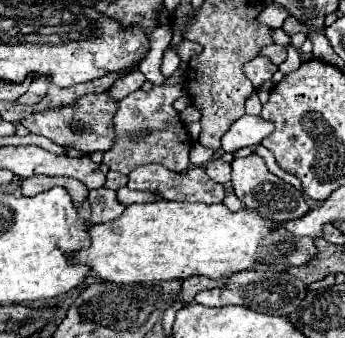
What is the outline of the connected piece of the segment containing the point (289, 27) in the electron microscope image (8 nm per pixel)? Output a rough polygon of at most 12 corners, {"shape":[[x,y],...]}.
{"shape":[[294,16],[286,18],[282,30],[292,36],[308,34],[308,26]]}

